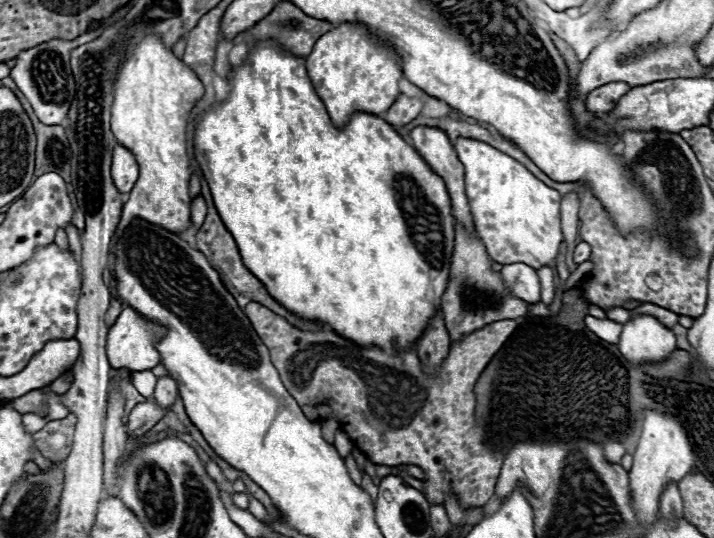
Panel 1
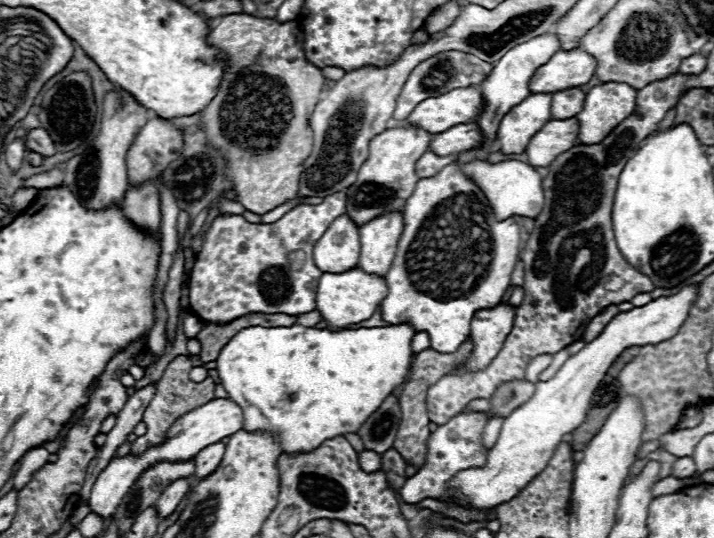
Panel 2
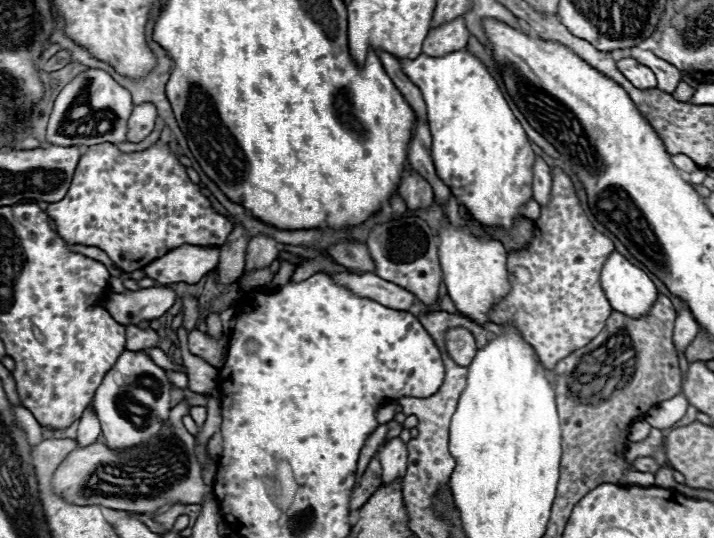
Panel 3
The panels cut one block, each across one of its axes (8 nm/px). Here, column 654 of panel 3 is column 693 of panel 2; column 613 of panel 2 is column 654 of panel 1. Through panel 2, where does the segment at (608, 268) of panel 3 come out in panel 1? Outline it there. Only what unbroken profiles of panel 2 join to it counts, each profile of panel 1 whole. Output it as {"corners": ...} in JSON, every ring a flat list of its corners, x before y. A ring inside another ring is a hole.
{"corners":[[636,316,624,324,618,348,622,356,634,364,654,364,664,362,676,350,674,332,662,326,652,316]]}

